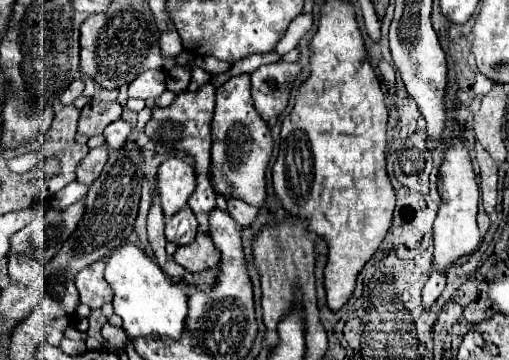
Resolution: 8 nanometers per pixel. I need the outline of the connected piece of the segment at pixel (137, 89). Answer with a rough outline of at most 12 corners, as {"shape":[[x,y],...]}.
{"shape":[[144,71],[128,95],[156,101],[166,91],[164,71]]}

